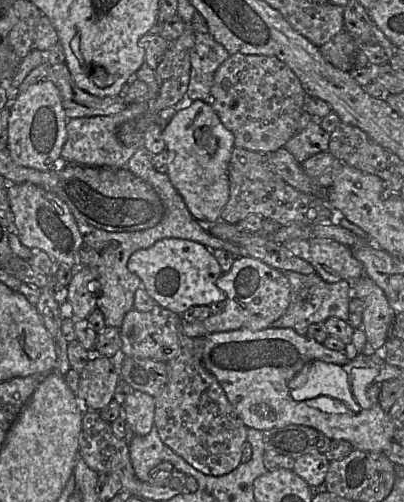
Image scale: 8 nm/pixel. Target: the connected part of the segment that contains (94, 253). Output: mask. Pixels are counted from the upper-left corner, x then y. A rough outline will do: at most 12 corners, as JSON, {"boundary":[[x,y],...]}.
{"boundary":[[78,222],[80,265],[98,273],[99,309],[119,328],[141,280],[127,268],[137,250],[164,238],[210,240],[192,222],[107,232]]}

